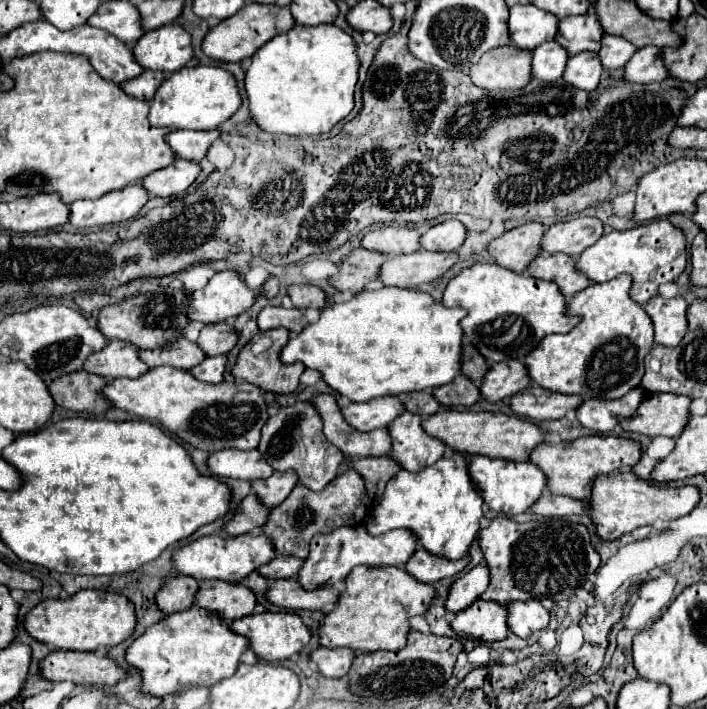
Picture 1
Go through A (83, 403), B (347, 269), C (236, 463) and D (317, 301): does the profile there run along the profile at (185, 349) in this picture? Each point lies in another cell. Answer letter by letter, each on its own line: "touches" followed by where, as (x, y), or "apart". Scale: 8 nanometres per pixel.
A: apart
B: apart
C: apart
D: apart

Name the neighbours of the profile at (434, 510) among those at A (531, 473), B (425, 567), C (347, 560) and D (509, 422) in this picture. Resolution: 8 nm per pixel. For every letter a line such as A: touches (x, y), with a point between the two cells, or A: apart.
A: touches (473, 480)
B: touches (440, 555)
C: touches (390, 531)
D: touches (463, 452)

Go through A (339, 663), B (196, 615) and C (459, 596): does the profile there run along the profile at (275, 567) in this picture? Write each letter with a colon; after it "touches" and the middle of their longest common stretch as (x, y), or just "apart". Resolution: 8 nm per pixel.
A: apart
B: apart
C: apart

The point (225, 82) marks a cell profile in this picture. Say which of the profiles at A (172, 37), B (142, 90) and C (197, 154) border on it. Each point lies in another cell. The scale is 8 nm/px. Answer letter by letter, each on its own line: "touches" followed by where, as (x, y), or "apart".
A: touches (175, 71)
B: touches (157, 88)
C: touches (193, 130)

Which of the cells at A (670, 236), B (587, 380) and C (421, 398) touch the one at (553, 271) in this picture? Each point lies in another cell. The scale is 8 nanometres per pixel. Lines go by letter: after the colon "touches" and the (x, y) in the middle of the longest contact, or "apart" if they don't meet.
A: touches (581, 271)
B: touches (579, 291)
C: apart

